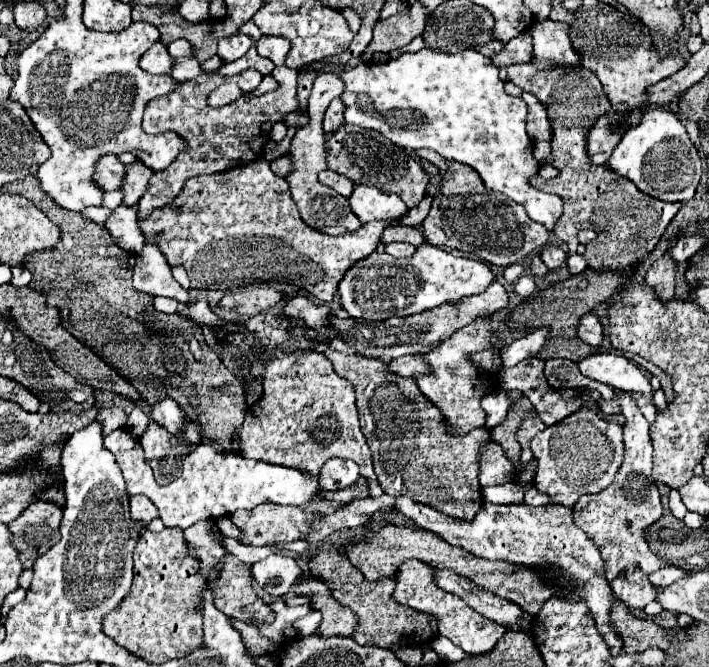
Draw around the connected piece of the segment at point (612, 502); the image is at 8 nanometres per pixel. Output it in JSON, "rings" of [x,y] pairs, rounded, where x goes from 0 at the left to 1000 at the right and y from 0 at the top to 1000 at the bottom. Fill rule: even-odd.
{"rings":[[[866,583],[866,595],[877,607],[877,622],[883,625],[880,637],[880,691],[869,709],[869,718],[860,730],[841,742],[827,742],[821,745],[810,760],[810,784],[818,790],[835,811],[843,817],[846,832],[855,844],[855,868],[874,895],[874,901],[889,910],[911,910],[914,904],[925,901],[925,880],[914,871],[914,862],[937,847],[928,832],[922,832],[914,820],[914,811],[908,805],[911,793],[931,778],[934,772],[934,754],[931,754],[931,739],[925,724],[920,724],[917,709],[920,709],[920,661],[914,652],[914,631],[903,616],[897,616],[897,604],[877,592],[874,586]]]}

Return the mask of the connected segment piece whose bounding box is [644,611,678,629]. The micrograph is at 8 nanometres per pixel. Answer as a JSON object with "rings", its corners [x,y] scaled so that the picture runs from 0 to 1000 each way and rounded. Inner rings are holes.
{"rings":[[[934,916],[934,919],[928,919],[928,922],[908,922],[908,928],[922,931],[925,937],[931,937],[931,940],[937,940],[937,943],[956,937],[953,922],[951,922],[951,919],[942,919],[942,916]]]}

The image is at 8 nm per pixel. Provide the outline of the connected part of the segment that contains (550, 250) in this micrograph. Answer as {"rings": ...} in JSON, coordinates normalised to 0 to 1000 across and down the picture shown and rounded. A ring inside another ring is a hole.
{"rings":[[[770,367],[764,373],[764,382],[762,388],[770,394],[770,400],[779,406],[779,403],[787,403],[795,391],[798,391],[798,379],[790,373],[790,370],[781,370],[781,367]]]}

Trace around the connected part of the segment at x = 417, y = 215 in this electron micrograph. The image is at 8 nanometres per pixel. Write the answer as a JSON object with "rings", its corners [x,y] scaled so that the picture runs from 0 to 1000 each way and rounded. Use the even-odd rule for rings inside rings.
{"rings":[[[601,292],[601,295],[592,301],[592,307],[584,310],[584,313],[578,313],[578,319],[570,325],[570,337],[587,337],[587,334],[595,334],[598,325],[604,322],[604,316],[606,316],[606,304],[609,304],[609,295]]]}

